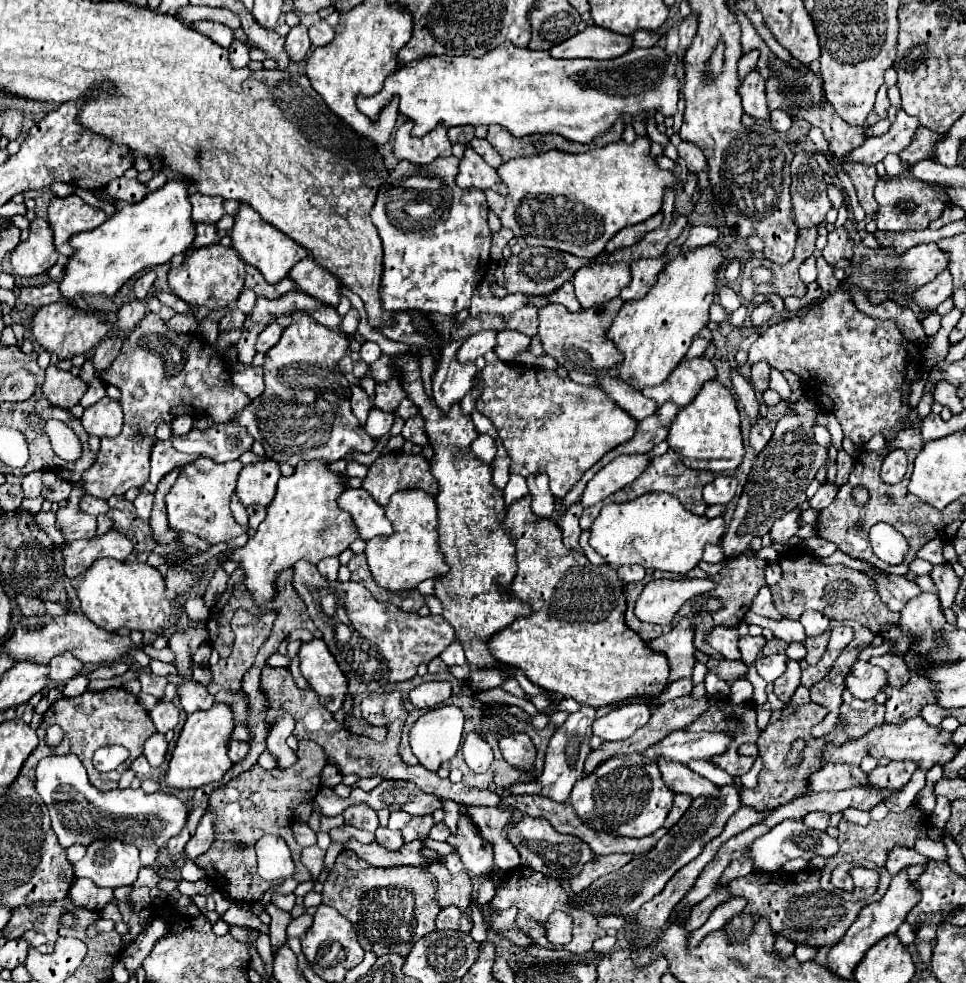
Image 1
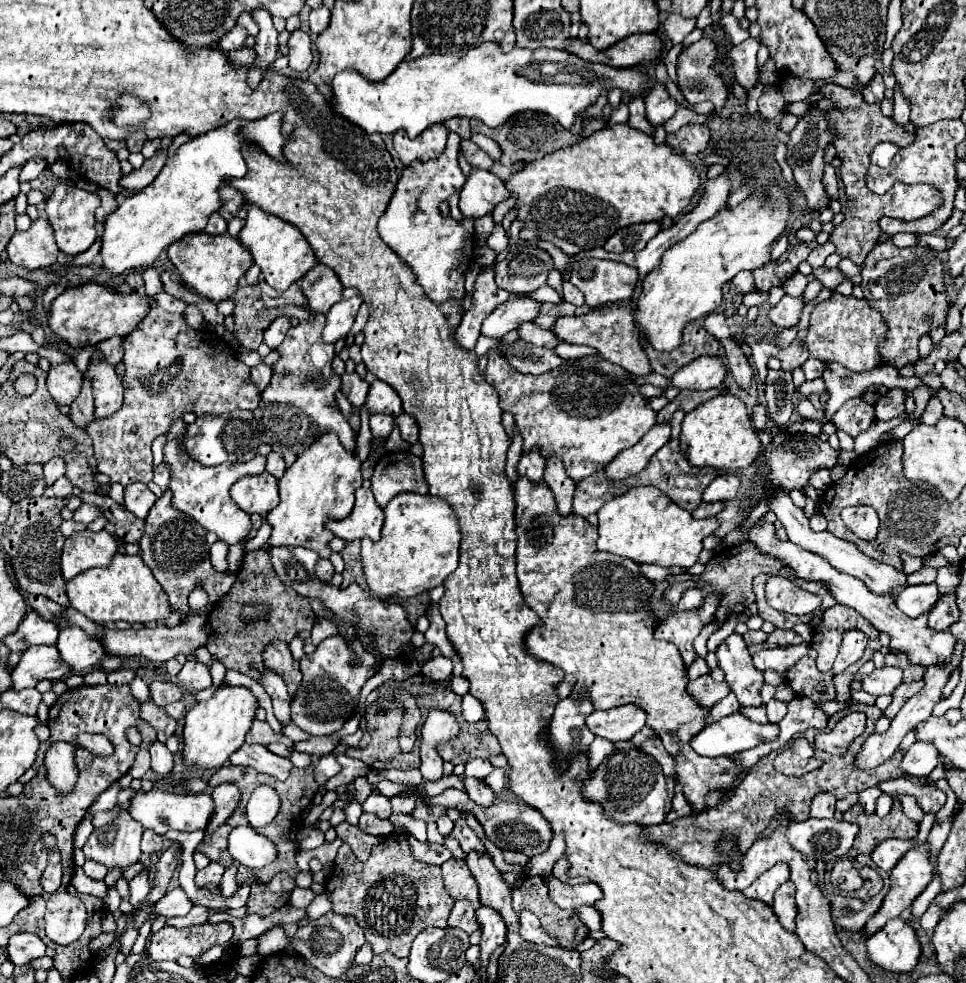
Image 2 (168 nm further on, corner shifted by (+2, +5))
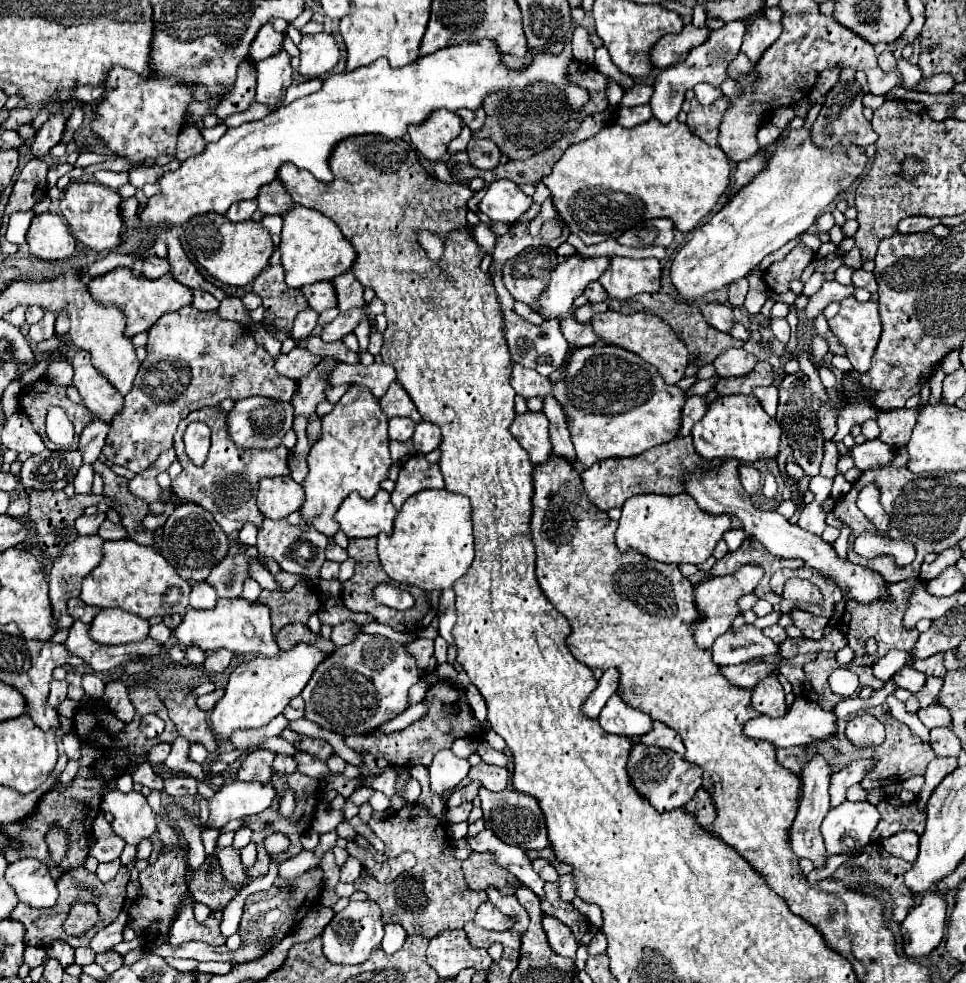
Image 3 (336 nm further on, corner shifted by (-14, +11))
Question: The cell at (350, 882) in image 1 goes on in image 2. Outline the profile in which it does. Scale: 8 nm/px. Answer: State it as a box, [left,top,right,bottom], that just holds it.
[326,835,456,957]

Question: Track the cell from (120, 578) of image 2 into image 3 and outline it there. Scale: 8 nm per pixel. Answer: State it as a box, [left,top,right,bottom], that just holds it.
[80,539,190,619]

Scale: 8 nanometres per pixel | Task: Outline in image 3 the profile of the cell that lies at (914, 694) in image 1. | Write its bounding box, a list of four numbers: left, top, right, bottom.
[916,677,942,707]

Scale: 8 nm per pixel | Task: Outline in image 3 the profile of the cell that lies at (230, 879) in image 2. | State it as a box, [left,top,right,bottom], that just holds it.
[240,843,256,869]

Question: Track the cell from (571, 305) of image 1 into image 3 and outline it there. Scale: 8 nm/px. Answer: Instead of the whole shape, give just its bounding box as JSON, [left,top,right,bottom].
[584,281,608,303]

